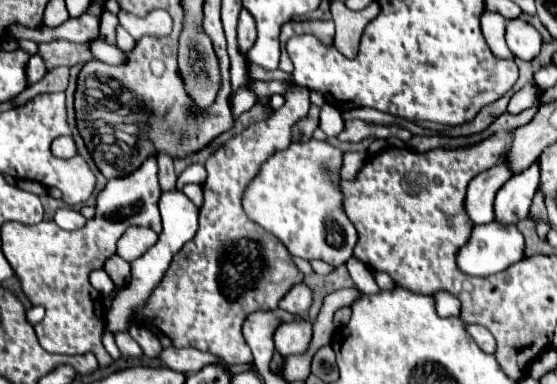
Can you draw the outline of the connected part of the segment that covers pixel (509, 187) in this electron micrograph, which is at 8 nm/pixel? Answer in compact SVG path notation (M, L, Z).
M532 164L528 170L514 174L496 194L494 222L502 226L516 226L520 220L528 218L528 210L538 188L538 182L540 182L538 164Z

